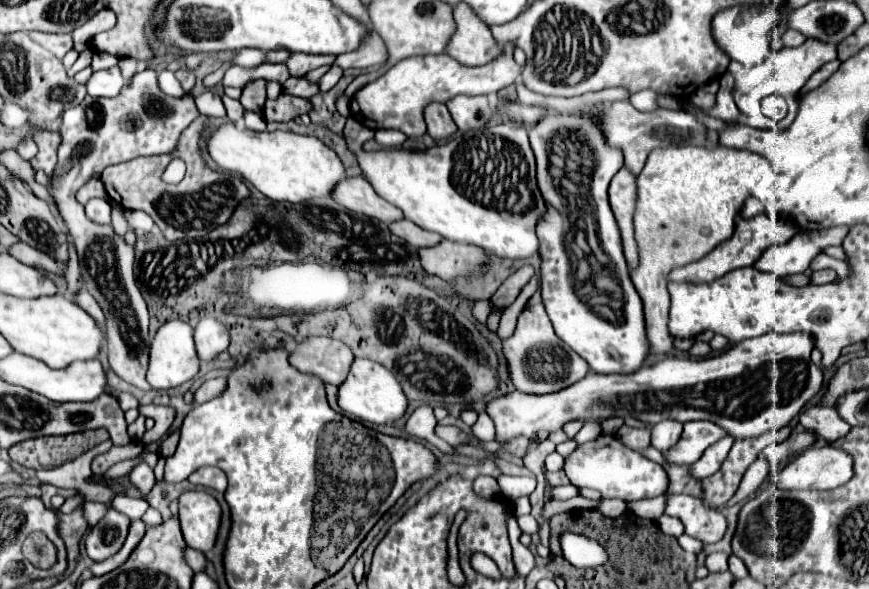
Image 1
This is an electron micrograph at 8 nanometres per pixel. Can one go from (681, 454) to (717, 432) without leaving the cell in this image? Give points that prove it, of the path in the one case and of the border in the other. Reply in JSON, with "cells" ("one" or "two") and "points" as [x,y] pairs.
{"cells":"one","points":[[711,438]]}

